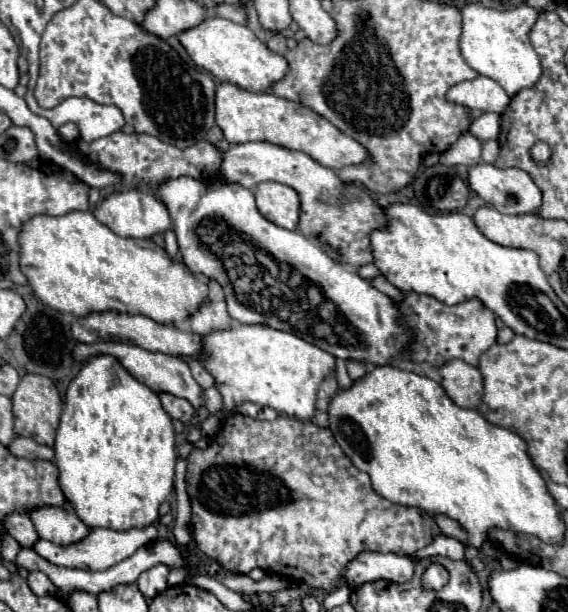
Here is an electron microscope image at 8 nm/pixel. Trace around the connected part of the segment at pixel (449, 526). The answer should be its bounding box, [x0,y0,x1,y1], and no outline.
[433,514,468,545]

